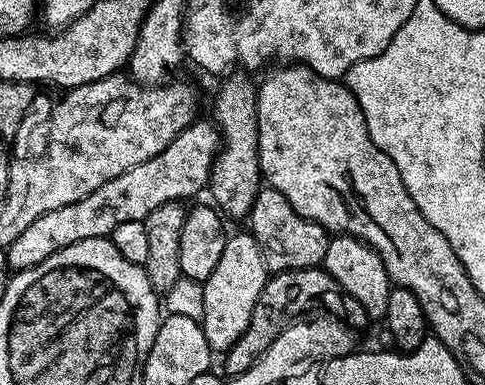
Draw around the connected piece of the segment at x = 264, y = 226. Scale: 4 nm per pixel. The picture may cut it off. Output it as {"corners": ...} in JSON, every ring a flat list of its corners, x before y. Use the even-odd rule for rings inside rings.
{"corners":[[269,185,259,190,248,216,249,223,249,234,254,236,264,257,266,270,270,273,319,266,331,240,325,227,316,221,300,217,300,213,296,213,296,209,288,205,288,197,284,197,284,193]]}

